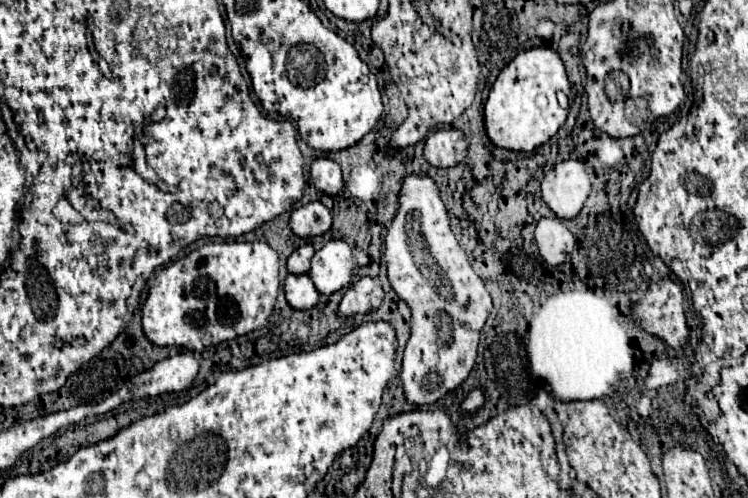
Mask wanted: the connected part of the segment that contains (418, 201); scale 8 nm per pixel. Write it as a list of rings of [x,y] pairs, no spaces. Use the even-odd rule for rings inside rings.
[[[425,173],[403,177],[399,211],[385,237],[383,257],[391,287],[411,307],[411,337],[399,379],[407,403],[425,407],[457,389],[469,377],[477,359],[479,333],[493,309],[493,301],[451,231],[439,185]]]

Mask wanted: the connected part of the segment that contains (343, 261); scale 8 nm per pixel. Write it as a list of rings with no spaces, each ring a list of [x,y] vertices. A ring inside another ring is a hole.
[[[343,239],[327,241],[315,251],[309,277],[323,295],[331,295],[349,285],[353,275],[353,253]]]

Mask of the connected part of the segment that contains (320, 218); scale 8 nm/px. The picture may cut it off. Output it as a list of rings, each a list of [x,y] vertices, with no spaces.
[[[319,201],[307,203],[291,213],[291,229],[297,237],[307,239],[323,235],[325,231],[329,231],[329,227],[331,227],[331,213]]]

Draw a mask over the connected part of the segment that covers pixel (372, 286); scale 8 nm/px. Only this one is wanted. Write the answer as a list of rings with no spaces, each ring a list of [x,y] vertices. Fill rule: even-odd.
[[[361,277],[343,297],[339,305],[339,315],[357,315],[371,313],[383,301],[383,287],[373,277]]]

